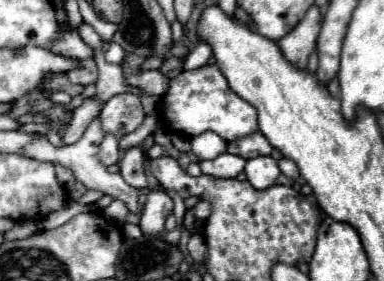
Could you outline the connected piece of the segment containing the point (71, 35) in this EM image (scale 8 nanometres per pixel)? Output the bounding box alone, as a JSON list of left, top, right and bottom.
[49,29,93,59]

